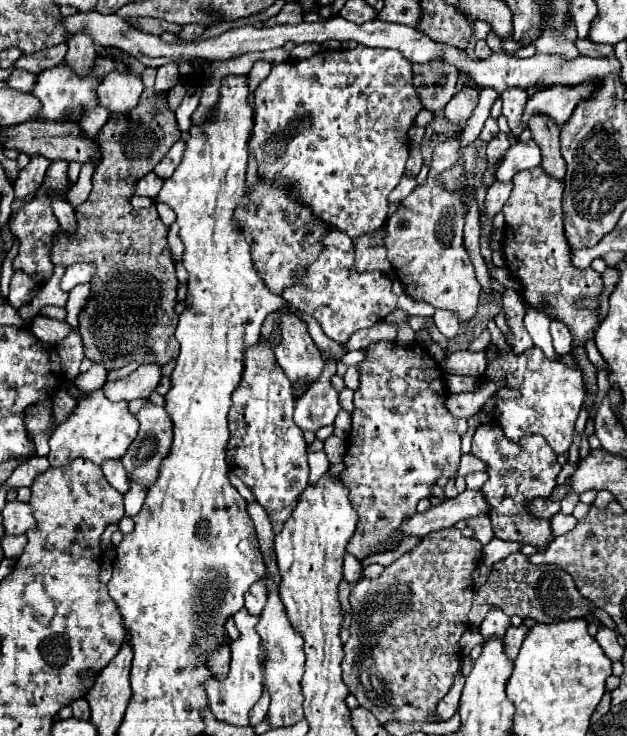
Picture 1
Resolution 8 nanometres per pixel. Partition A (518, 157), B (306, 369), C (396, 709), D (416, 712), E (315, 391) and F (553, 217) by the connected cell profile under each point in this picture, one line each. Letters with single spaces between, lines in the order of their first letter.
A
B
C D
E
F

